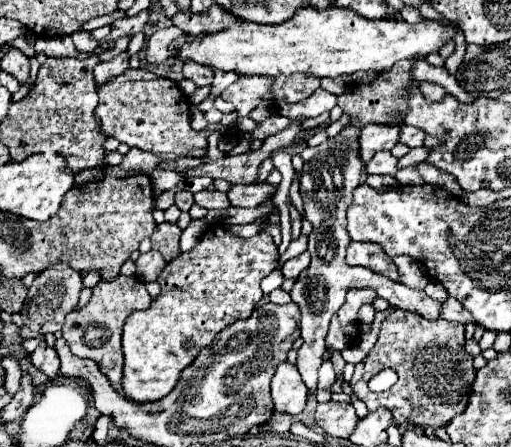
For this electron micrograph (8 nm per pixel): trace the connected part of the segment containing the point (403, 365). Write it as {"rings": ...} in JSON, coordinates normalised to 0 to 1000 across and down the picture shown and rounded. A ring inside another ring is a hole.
{"rings":[[[775,691],[751,714],[744,754],[712,808],[716,834],[697,861],[689,861],[689,870],[724,919],[755,911],[775,951],[802,946],[810,955],[845,960],[877,951],[912,915],[924,884],[924,857],[932,848],[924,794],[908,785],[908,763],[908,727],[900,723],[873,714],[838,723],[834,714],[822,714],[822,705]],[[748,826],[771,826],[779,852],[767,875],[728,879],[720,870],[720,852]]]}

